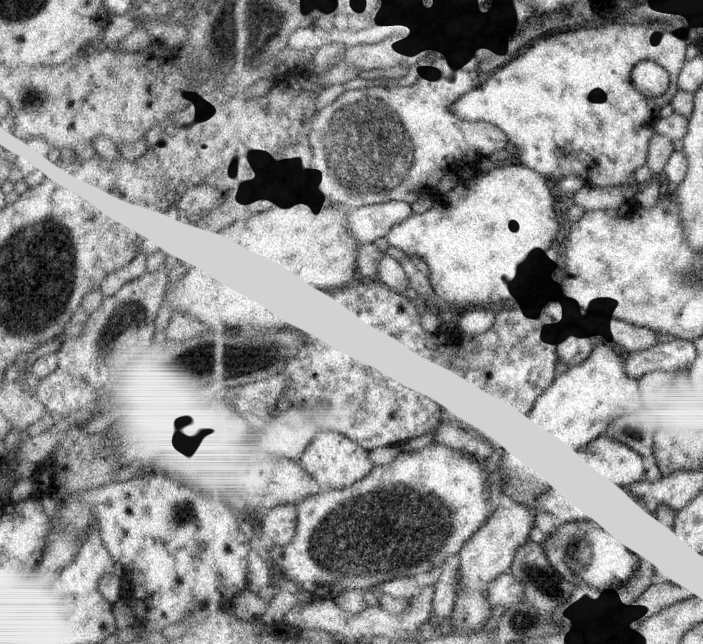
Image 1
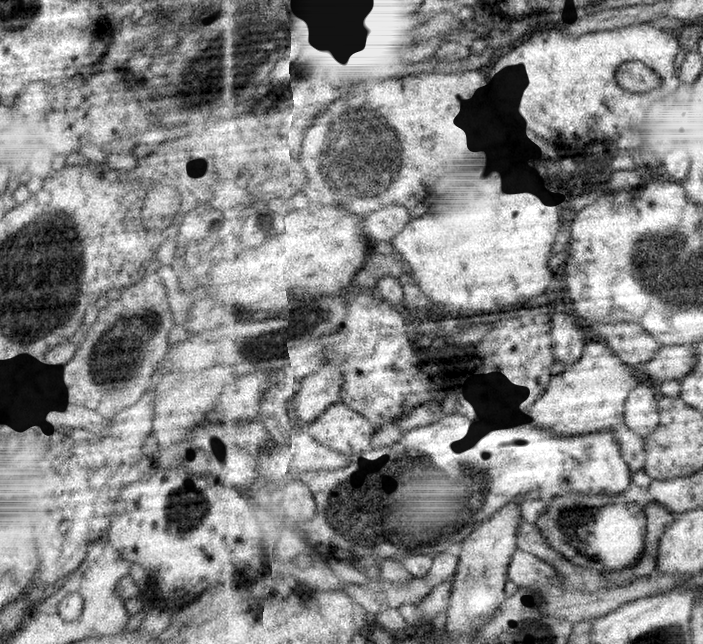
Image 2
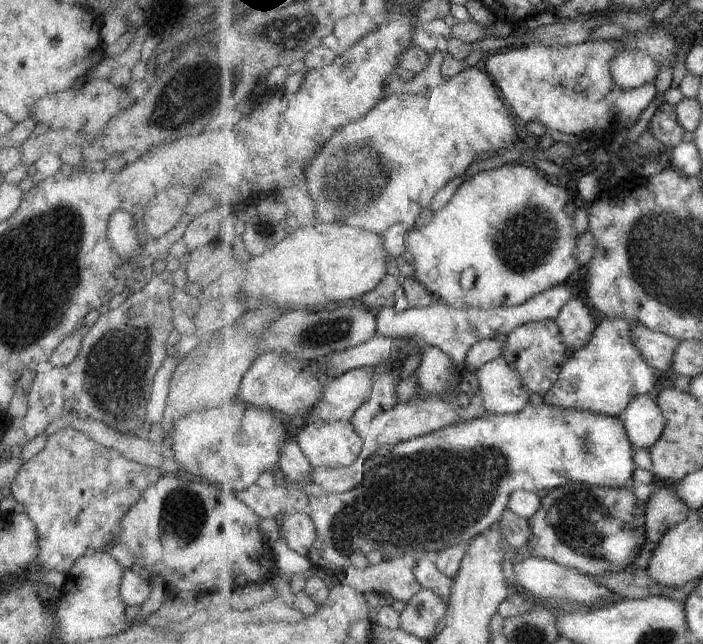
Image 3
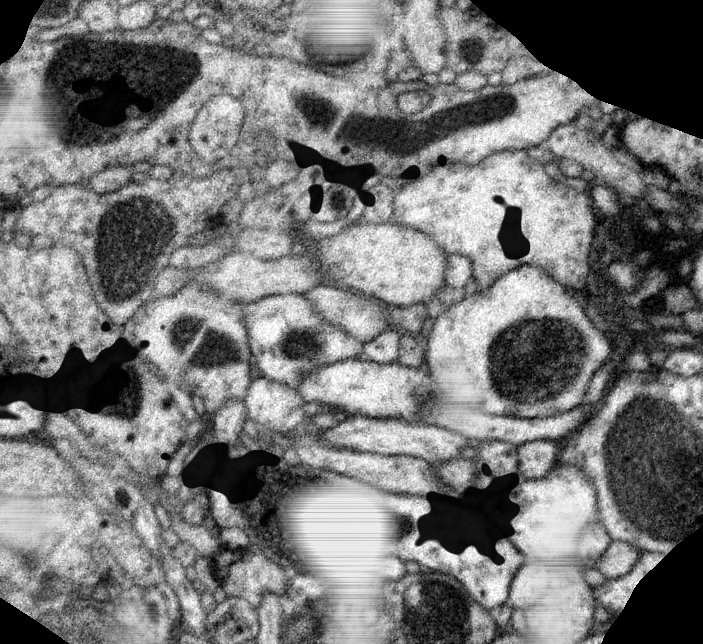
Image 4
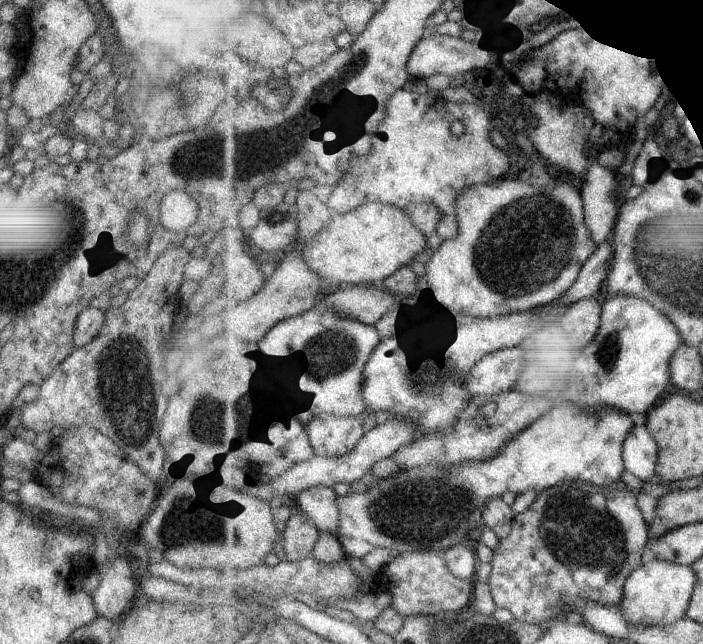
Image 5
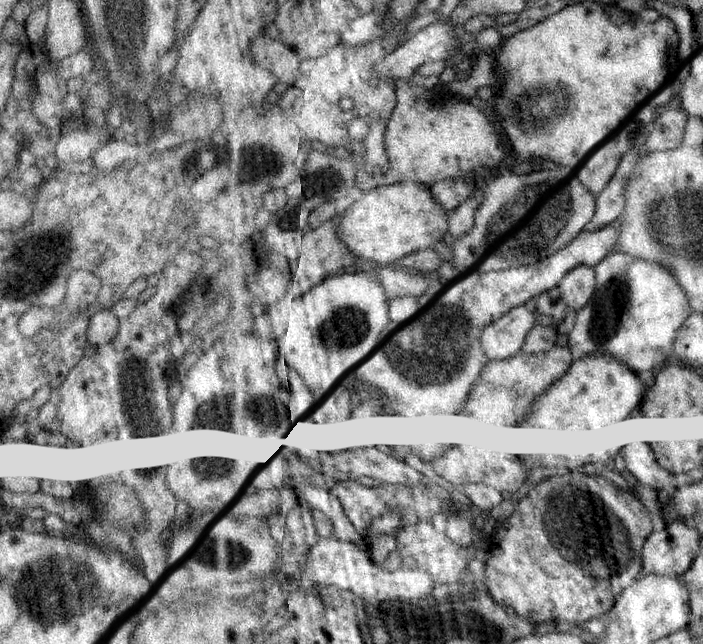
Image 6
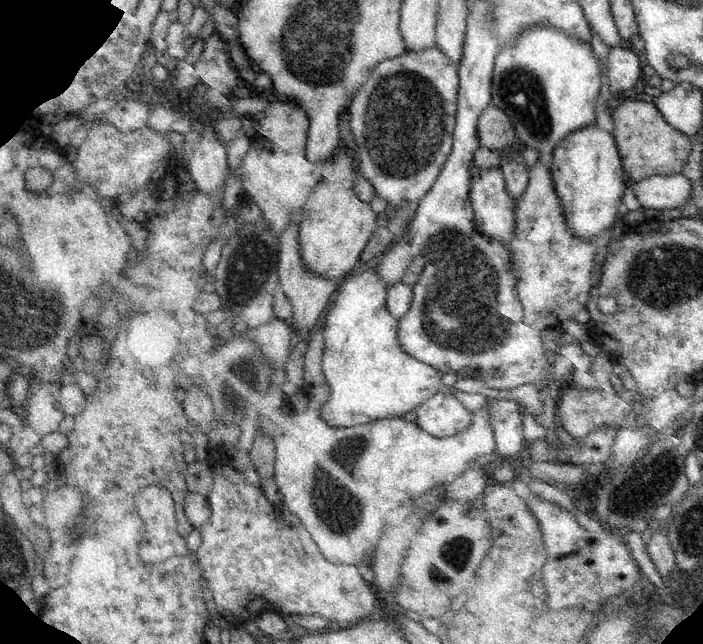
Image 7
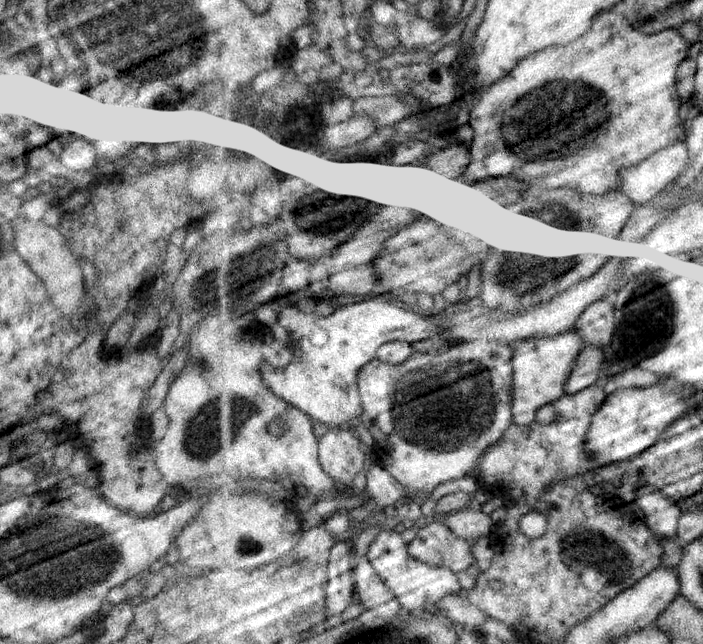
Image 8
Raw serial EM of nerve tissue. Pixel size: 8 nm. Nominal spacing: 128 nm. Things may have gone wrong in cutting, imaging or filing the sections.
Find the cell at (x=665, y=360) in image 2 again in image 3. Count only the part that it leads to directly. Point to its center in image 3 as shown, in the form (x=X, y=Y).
(x=692, y=358)

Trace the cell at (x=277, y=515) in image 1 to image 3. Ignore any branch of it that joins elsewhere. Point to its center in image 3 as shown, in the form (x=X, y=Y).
(x=300, y=532)

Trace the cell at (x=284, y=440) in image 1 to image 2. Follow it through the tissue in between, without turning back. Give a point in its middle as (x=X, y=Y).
(x=317, y=392)

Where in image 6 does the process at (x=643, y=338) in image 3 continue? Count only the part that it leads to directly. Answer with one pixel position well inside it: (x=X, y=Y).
(x=697, y=346)

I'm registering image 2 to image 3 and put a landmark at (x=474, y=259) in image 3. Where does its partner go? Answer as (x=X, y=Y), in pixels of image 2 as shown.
(x=472, y=262)

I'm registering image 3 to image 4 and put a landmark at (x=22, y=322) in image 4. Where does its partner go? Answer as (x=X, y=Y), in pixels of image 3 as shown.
(x=66, y=518)

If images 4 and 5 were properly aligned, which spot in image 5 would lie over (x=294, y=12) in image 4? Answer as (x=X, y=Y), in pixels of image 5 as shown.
(x=135, y=93)

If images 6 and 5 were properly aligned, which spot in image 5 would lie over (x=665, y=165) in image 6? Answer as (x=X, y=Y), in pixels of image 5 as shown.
(x=674, y=196)

